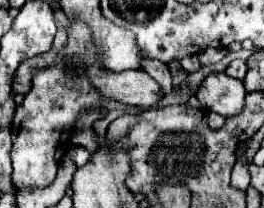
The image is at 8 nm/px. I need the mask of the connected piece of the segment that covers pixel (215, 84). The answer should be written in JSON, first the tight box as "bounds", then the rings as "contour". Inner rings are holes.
{"bounds":[197,72,247,116],"contour":[[[211,72],[205,80],[197,86],[197,98],[205,110],[217,112],[221,116],[233,116],[243,110],[247,90],[243,82],[237,78],[227,76],[225,72]]]}

